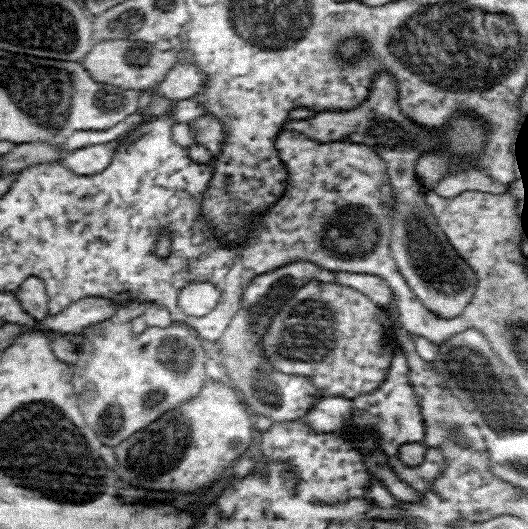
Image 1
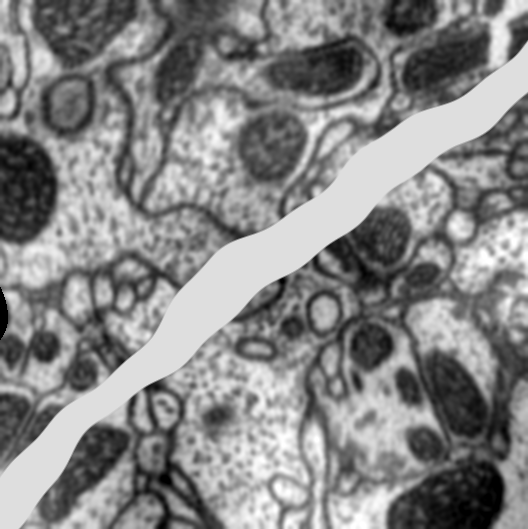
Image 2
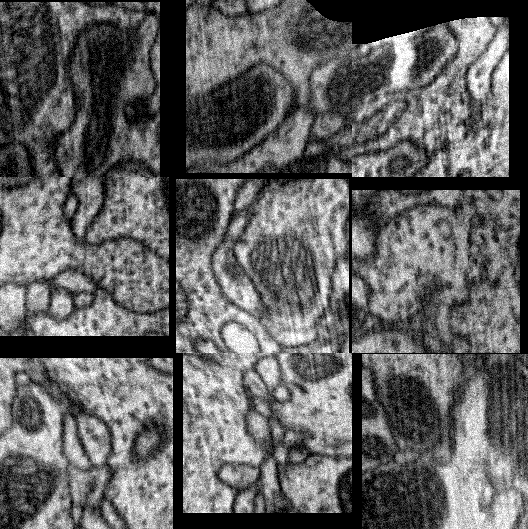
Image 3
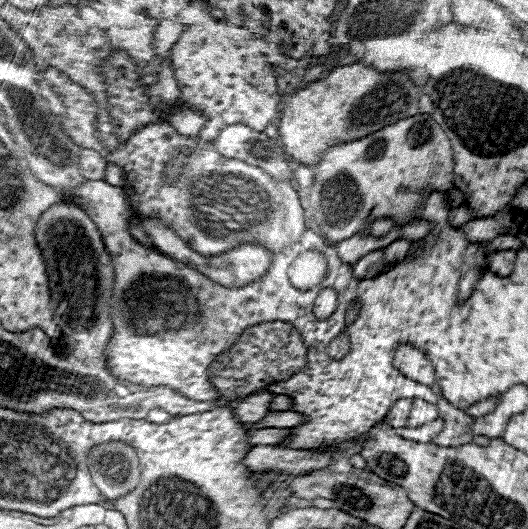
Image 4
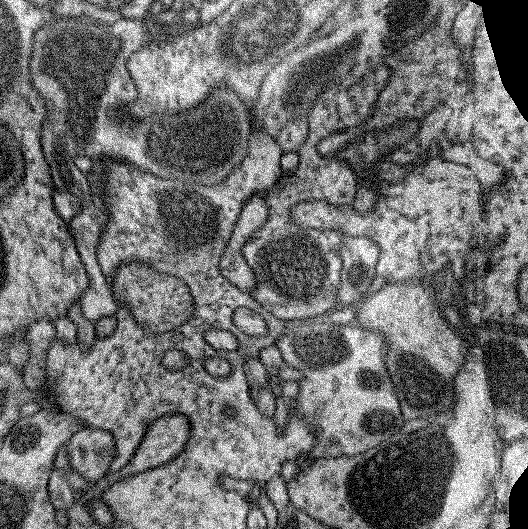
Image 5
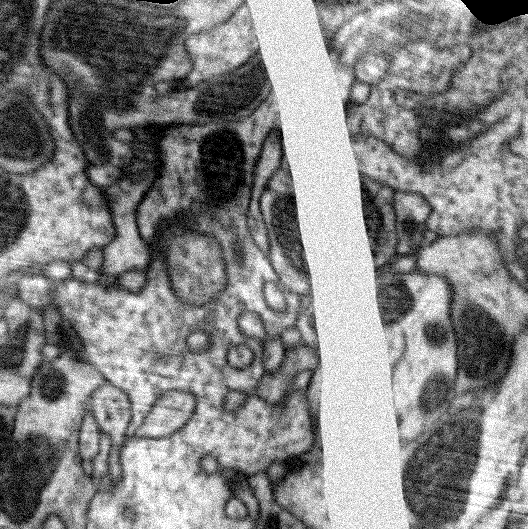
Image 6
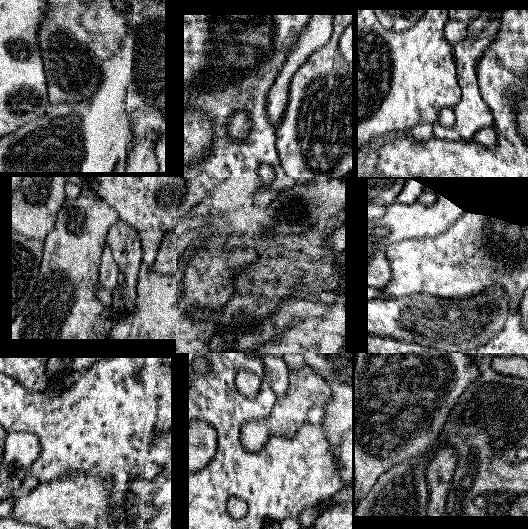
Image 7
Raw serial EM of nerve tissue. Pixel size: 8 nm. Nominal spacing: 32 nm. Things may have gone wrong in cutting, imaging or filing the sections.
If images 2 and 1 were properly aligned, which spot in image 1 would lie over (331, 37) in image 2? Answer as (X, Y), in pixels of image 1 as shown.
(467, 255)

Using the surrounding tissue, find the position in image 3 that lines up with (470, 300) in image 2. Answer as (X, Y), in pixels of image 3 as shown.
(403, 324)

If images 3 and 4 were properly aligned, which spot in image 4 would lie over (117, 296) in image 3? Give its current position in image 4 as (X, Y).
(283, 376)

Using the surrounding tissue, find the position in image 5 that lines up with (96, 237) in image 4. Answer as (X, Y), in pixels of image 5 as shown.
(234, 162)

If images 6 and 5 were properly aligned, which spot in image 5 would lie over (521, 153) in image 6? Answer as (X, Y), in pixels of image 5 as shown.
(467, 161)

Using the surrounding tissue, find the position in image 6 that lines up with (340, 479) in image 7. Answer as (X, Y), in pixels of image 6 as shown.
(316, 441)

